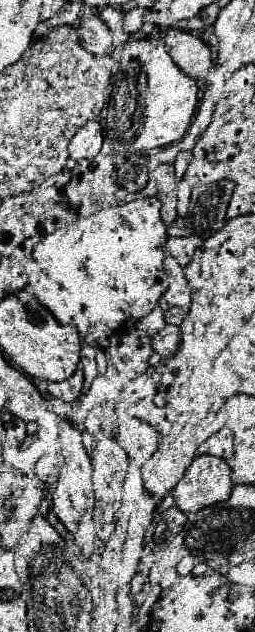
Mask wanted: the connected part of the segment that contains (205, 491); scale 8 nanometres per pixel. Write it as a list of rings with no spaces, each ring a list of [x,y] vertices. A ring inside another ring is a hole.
[[[198,455],[172,495],[180,511],[196,513],[202,507],[226,501],[232,487],[232,471],[226,461],[214,455]]]

